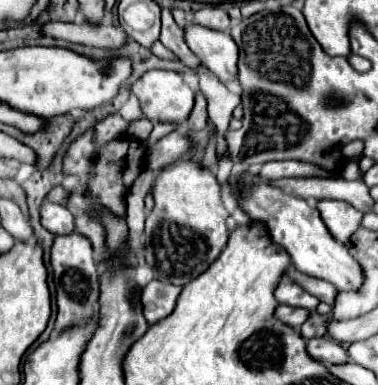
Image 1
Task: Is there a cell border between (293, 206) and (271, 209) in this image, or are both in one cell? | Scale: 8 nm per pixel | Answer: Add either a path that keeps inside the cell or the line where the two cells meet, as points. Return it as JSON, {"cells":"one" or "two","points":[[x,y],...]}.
{"cells":"one","points":[[283,203]]}

